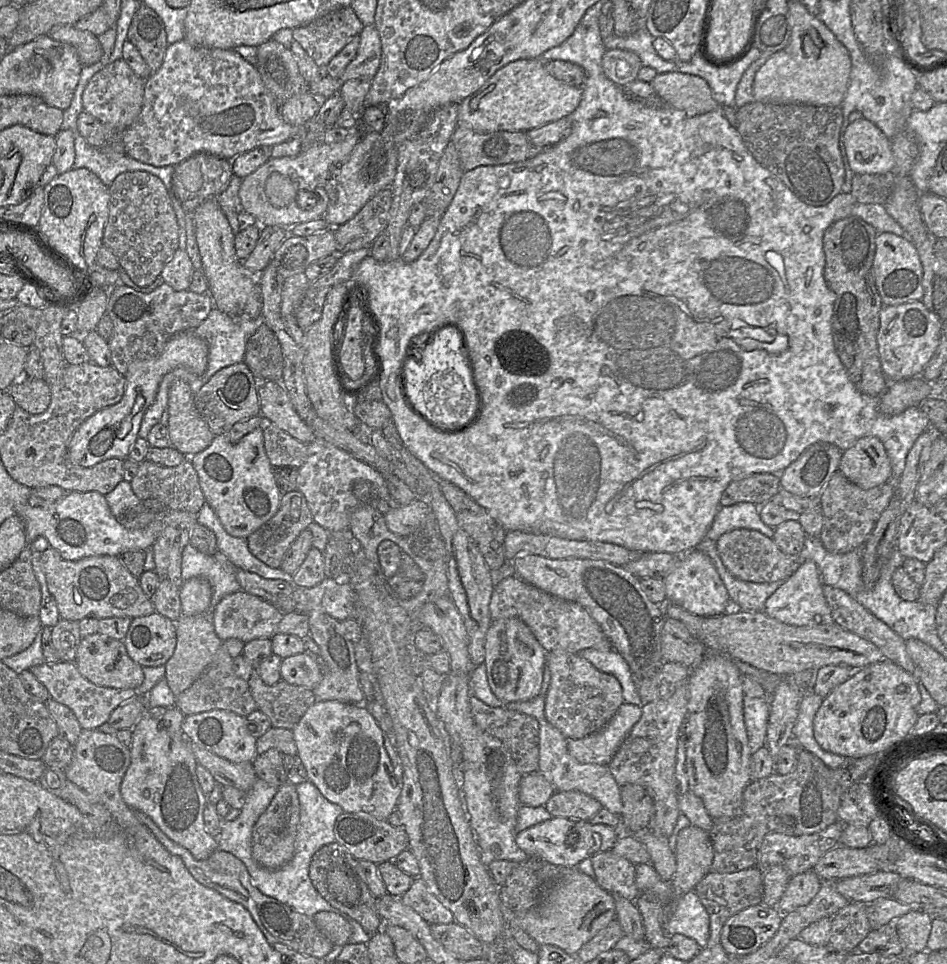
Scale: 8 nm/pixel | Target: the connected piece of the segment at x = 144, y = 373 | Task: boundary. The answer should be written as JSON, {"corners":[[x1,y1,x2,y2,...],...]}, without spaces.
{"corners":[[184,331,173,336,157,357,132,363,124,375,125,392,121,400,97,411,74,432,68,445,70,462,81,467,92,467,111,458,125,461,139,437,143,416,155,401,163,377,176,368,185,368,195,375,202,375,208,366,208,355,208,343,192,331]]}

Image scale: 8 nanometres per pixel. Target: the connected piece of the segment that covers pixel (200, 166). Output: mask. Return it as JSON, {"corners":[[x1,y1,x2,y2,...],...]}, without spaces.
{"corners":[[197,151,174,166,172,190,184,213,226,190,233,175,231,161]]}

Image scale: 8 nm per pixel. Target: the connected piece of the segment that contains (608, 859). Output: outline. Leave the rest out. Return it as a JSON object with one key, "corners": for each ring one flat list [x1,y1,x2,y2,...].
{"corners":[[611,850,595,854,592,866,596,883,612,895,635,902,639,890,635,883,636,866]]}

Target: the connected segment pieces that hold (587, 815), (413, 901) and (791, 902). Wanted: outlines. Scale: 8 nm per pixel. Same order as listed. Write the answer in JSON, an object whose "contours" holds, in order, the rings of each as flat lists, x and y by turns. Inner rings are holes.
{"contours":[[[556,791,544,805,552,817,588,821,602,805,593,797,579,791]],[[420,877,413,879,410,888,400,899,430,925,449,924,455,921,452,912,428,891]],[[813,869,790,877,777,909,782,914,787,914,806,906,818,893,821,881]]]}

